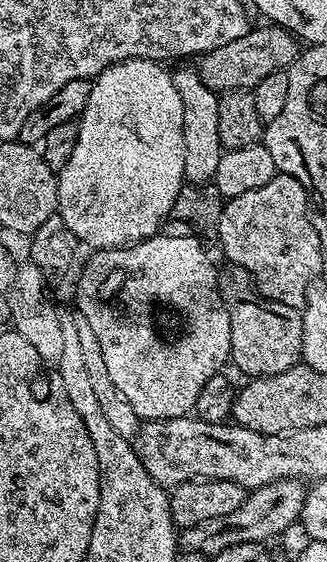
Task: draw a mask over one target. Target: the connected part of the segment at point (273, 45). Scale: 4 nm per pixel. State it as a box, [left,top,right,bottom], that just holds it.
[196,25,300,93]

